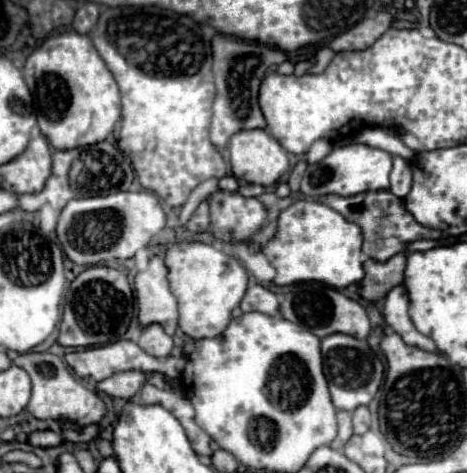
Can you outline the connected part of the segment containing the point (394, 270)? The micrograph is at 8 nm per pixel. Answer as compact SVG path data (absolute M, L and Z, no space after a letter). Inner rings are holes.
M403 252L391 256L385 262L365 260L363 270L365 278L359 282L359 296L371 302L379 302L387 296L387 292L399 284L403 284L407 256Z

